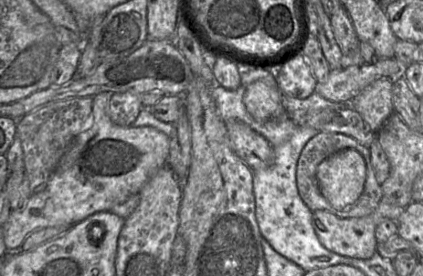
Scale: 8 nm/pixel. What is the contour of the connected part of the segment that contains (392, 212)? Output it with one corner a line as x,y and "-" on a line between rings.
381,199
376,210
368,216
340,218
329,211
317,210
312,213
312,222
320,243
329,251
346,257
369,259
376,252
378,242
375,237
375,228
378,223
383,219
397,221
405,208
391,204
386,199

